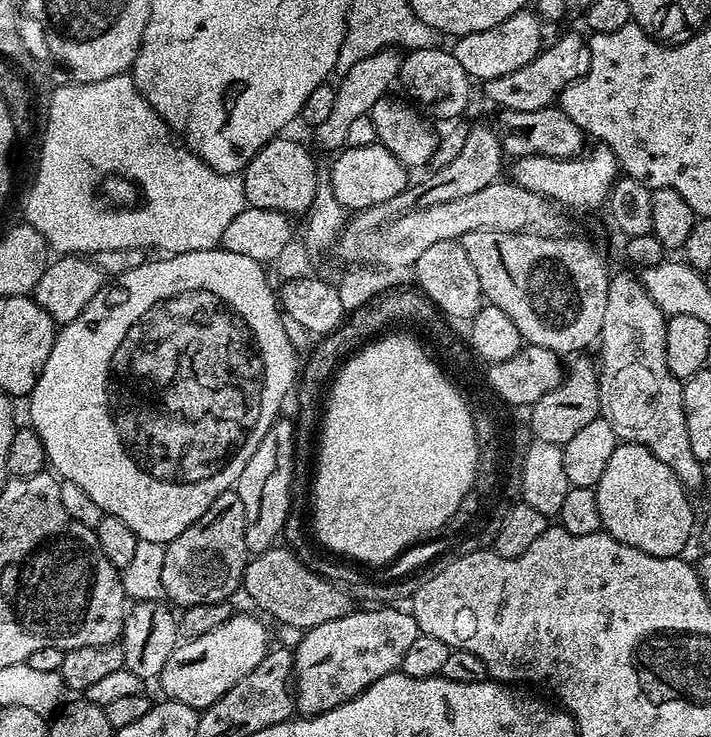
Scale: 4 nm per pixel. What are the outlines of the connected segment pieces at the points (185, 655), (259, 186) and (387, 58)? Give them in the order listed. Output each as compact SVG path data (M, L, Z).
M234 614L225 624L210 630L210 634L177 643L174 654L166 658L166 666L162 666L158 677L163 695L197 710L218 702L218 698L222 698L222 694L226 694L226 690L230 690L238 678L258 666L268 652L268 628L259 620L261 617L256 616Z
M281 134L262 146L262 150L258 150L258 154L254 154L252 161L244 167L242 175L246 198L253 208L304 214L314 202L314 190L320 184L321 177L316 176L316 160L308 153L307 146L286 137Z
M395 47L383 48L381 52L370 54L370 58L362 58L362 62L354 62L350 70L342 73L339 77L340 85L336 88L336 97L332 100L332 109L316 128L316 140L322 147L336 148L335 150L345 147L346 134L354 123L354 118L369 115L374 104L389 95L388 87L397 83L401 59L401 53Z

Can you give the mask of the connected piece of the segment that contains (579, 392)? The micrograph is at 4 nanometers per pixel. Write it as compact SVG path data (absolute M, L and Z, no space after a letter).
M584 358L573 359L576 361L572 365L570 363L567 365L563 380L558 386L554 386L554 390L550 390L550 394L542 394L542 398L538 398L538 402L531 405L533 432L531 435L535 439L563 446L566 442L570 442L570 438L574 438L574 434L578 434L578 430L584 429L587 424L600 416L600 373L597 361L580 359Z

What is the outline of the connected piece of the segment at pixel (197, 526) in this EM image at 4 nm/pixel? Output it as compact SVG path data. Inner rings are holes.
M234 490L218 494L218 498L206 506L206 514L202 514L198 522L190 522L178 538L166 545L162 562L164 595L173 605L180 604L181 609L206 602L231 601L232 595L241 591L249 559L242 498L238 498Z

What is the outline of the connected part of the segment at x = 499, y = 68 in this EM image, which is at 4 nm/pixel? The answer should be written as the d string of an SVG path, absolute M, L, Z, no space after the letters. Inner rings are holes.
M531 7L518 10L510 14L498 26L490 26L490 30L474 30L465 36L455 37L450 50L454 58L458 58L458 66L466 70L466 74L476 82L483 82L490 78L502 78L506 74L514 74L514 70L522 70L545 47L545 25L539 15Z

